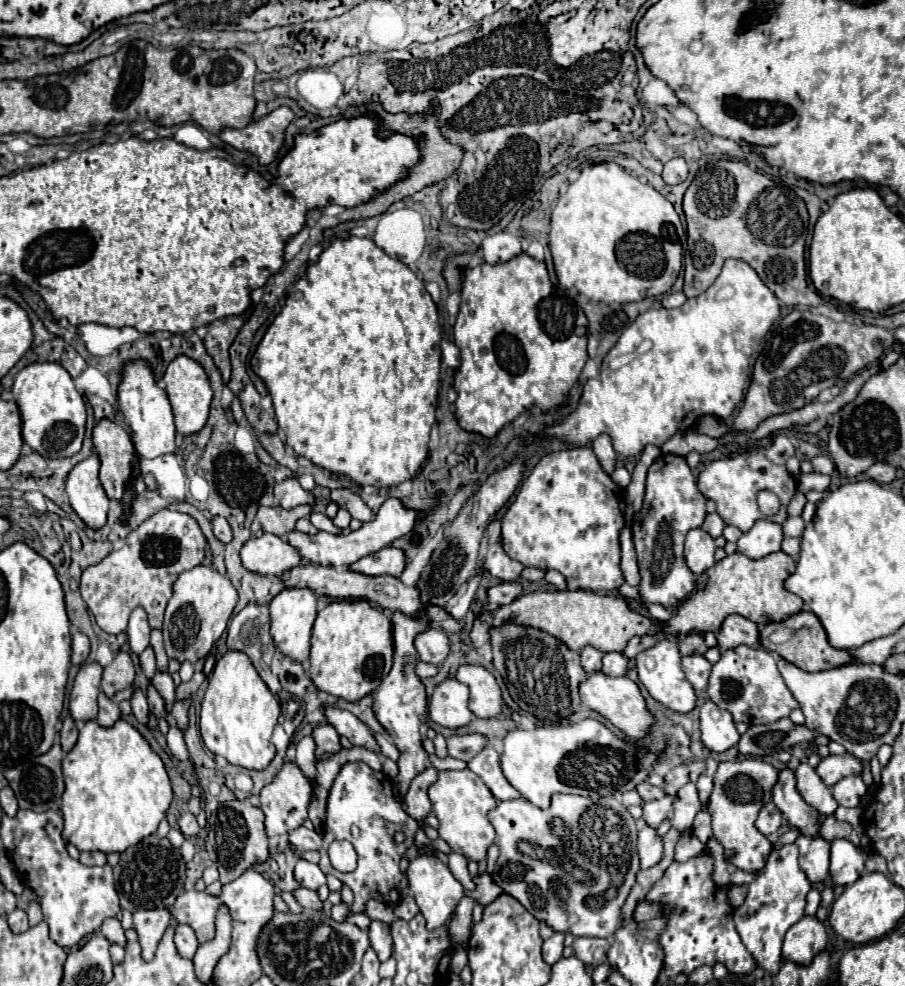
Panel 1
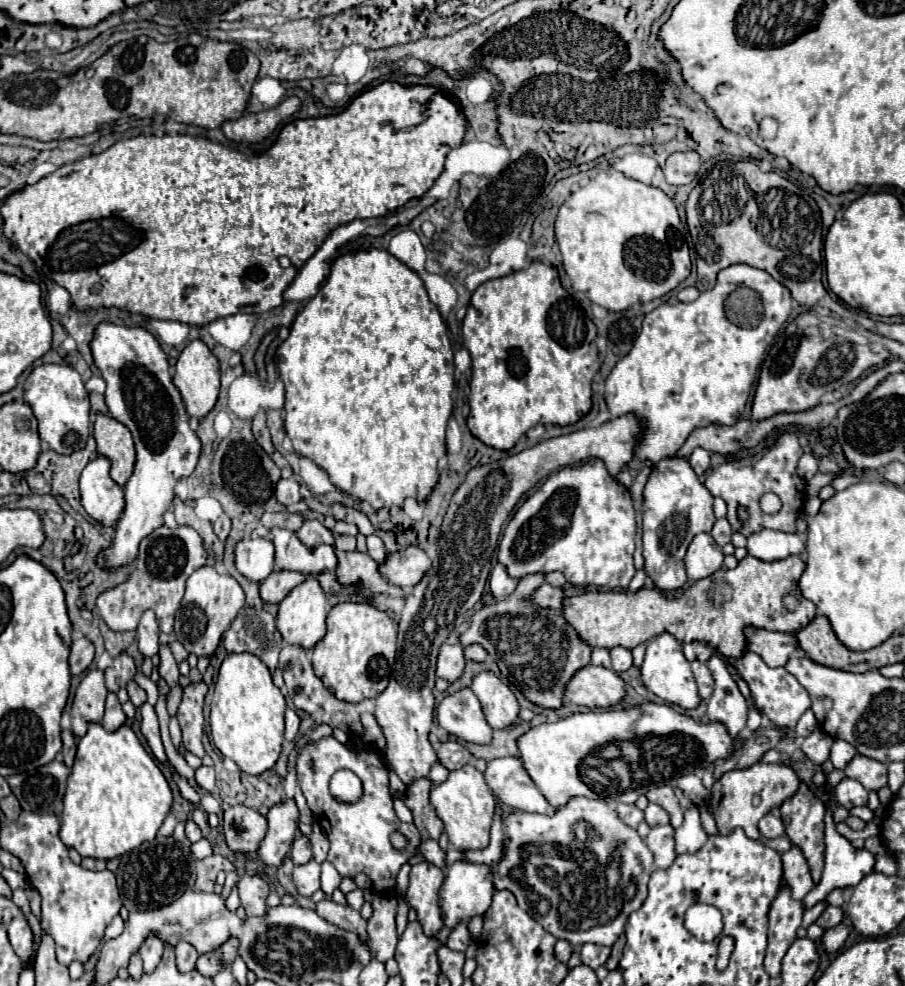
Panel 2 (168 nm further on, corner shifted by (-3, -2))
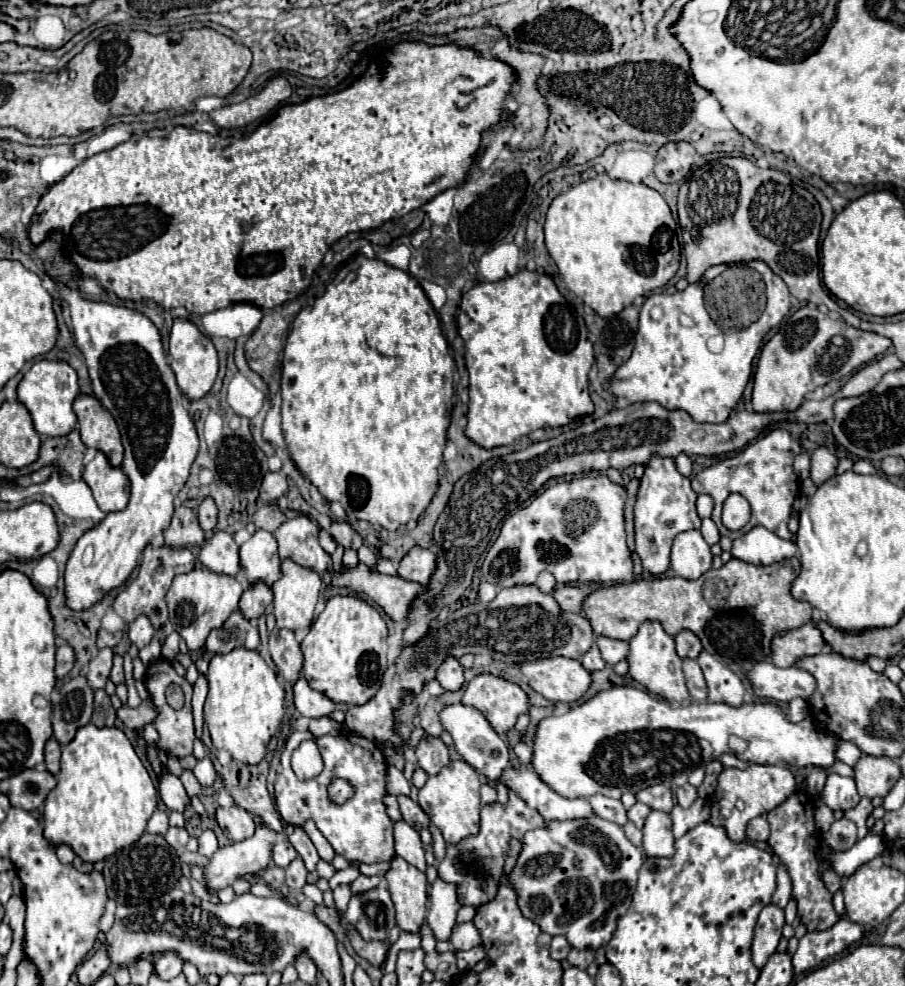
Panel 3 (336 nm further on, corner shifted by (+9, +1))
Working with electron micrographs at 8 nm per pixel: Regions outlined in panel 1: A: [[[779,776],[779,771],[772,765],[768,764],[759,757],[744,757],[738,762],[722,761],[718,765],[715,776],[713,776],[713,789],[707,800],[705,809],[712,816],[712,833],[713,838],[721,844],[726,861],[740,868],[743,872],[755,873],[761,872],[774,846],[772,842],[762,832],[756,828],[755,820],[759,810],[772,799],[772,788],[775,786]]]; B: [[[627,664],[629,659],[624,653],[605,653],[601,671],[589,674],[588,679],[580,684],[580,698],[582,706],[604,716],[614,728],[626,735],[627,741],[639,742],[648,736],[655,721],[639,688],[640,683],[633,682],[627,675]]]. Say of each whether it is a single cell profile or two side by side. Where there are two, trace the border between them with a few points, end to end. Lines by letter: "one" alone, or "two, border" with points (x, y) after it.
A: one
B: two, border (601, 670), (608, 676), (626, 675)

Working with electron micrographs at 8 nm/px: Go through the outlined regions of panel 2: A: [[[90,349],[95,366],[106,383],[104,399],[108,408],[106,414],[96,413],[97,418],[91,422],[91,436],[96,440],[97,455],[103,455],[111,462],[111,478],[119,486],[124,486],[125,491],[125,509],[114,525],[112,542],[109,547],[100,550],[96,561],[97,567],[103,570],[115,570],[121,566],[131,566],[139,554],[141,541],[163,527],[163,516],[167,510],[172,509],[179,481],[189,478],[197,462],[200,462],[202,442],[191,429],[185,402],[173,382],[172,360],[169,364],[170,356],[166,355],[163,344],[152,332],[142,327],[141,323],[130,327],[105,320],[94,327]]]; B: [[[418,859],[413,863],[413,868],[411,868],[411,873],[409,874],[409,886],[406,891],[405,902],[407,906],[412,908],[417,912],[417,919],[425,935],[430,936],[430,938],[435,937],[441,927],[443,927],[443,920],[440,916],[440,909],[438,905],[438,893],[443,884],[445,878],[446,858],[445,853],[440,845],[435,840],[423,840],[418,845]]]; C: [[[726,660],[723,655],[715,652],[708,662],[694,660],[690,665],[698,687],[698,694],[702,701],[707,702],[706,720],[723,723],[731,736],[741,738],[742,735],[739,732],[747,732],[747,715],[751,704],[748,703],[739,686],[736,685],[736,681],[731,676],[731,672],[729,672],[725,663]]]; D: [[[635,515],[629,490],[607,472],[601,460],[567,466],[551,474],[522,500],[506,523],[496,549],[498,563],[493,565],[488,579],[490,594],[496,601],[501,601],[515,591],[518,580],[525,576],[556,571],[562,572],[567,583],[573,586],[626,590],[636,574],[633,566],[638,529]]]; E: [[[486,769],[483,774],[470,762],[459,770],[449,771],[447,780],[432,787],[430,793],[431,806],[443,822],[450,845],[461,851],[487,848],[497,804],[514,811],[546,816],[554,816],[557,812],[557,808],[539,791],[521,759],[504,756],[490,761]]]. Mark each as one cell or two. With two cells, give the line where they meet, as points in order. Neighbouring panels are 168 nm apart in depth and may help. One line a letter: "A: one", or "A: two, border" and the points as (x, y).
A: two, border (108, 412), (130, 432), (134, 445), (135, 460), (133, 471), (124, 485)
B: two, border (420, 859), (436, 865), (444, 872)
C: two, border (706, 662), (713, 680), (713, 690), (707, 701)
D: two, border (498, 563), (506, 572), (517, 581)
E: two, border (484, 774), (484, 782), (498, 803)

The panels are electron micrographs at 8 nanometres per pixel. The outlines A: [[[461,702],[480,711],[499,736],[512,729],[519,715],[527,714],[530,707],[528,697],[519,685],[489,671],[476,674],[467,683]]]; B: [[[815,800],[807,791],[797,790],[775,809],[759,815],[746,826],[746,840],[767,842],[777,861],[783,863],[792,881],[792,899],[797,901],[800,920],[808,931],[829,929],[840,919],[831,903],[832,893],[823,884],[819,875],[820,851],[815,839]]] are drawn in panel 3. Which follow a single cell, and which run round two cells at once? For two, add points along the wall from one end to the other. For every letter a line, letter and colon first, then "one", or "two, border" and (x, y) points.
A: one
B: two, border (766, 814), (765, 818), (769, 826), (769, 834), (766, 841)

